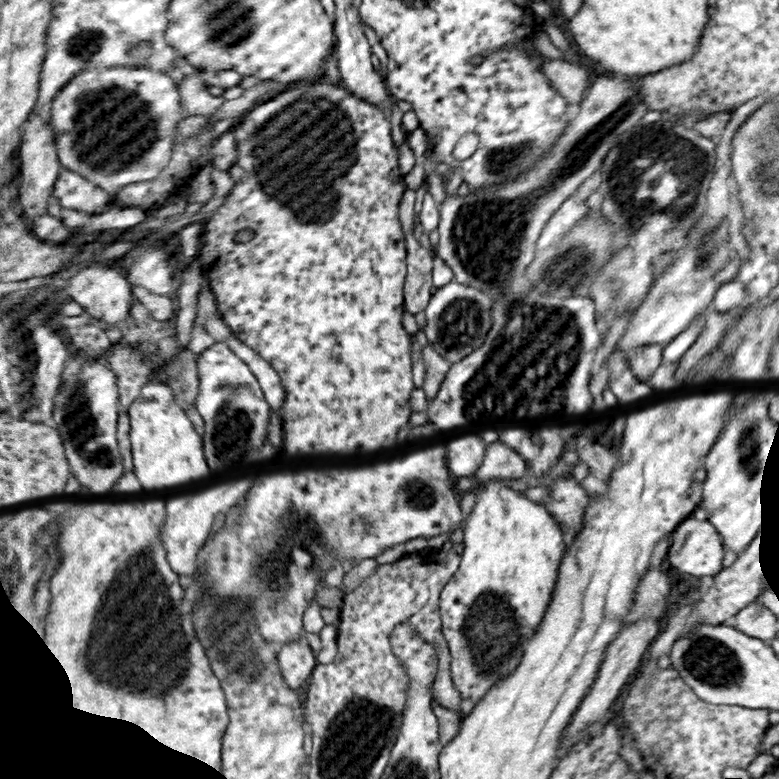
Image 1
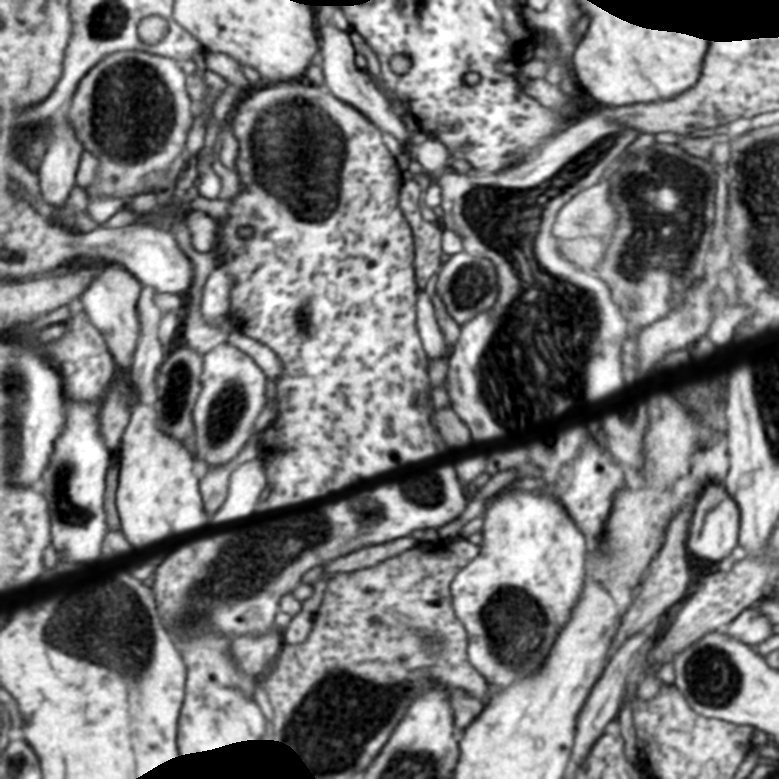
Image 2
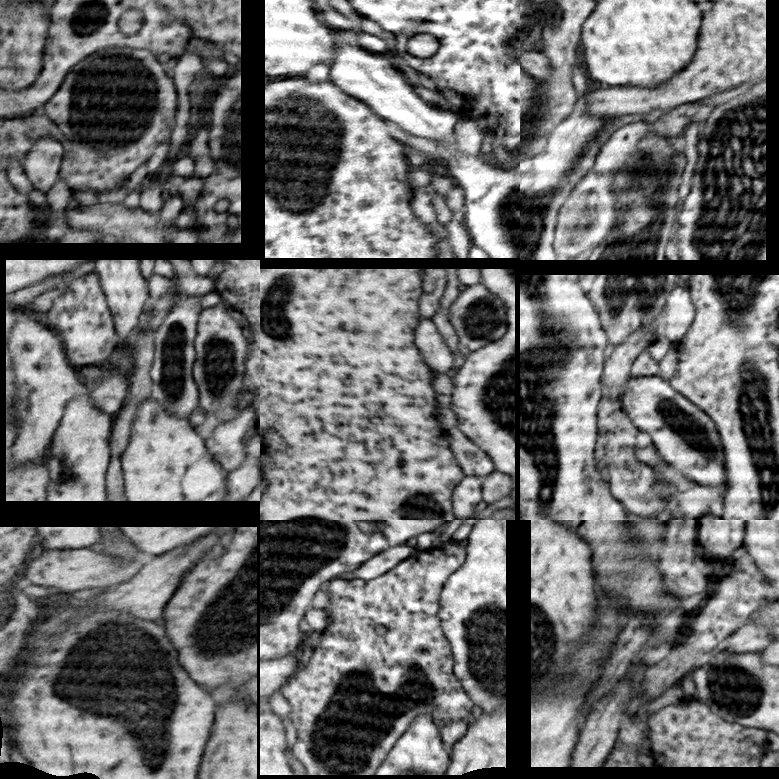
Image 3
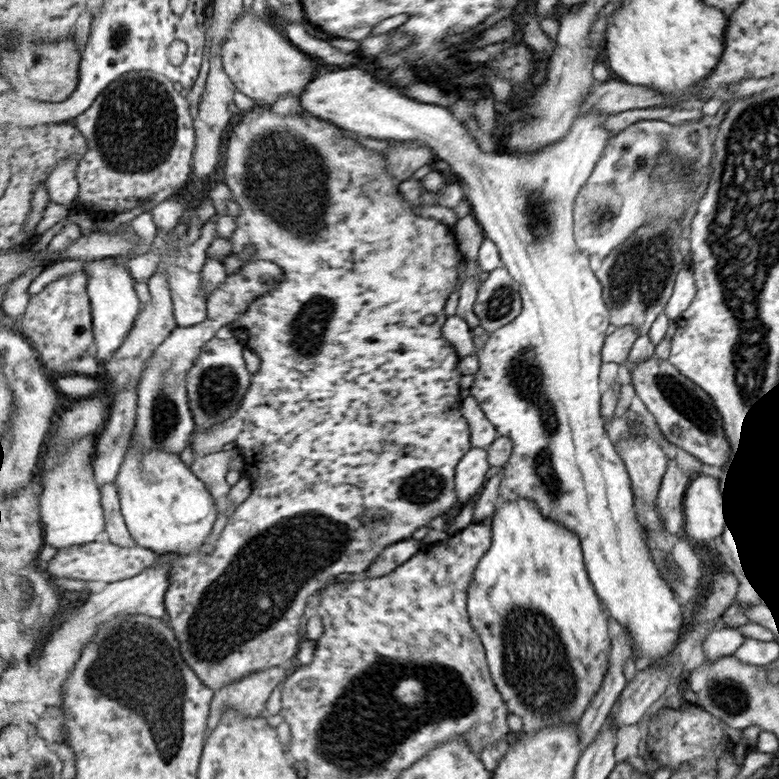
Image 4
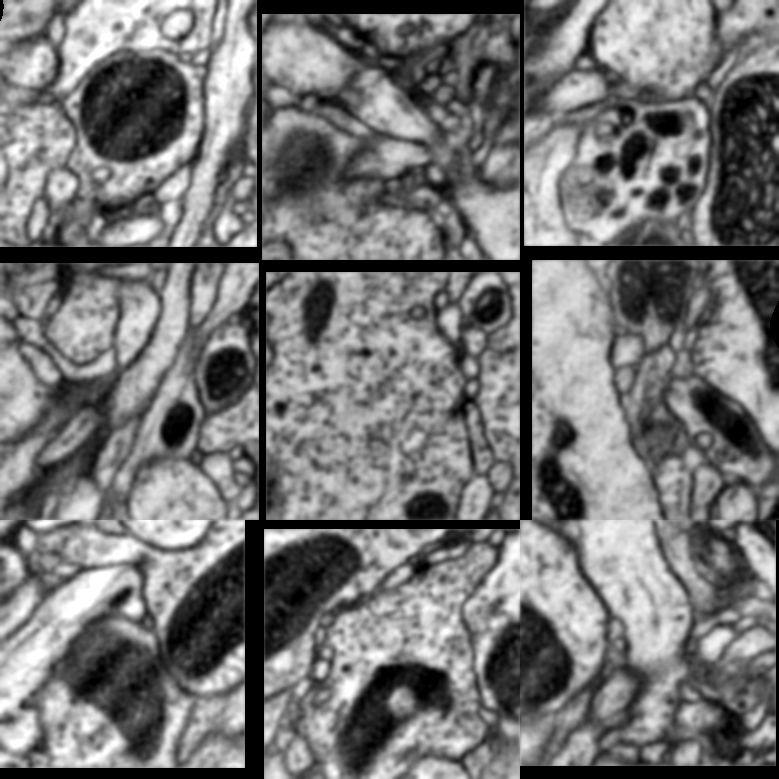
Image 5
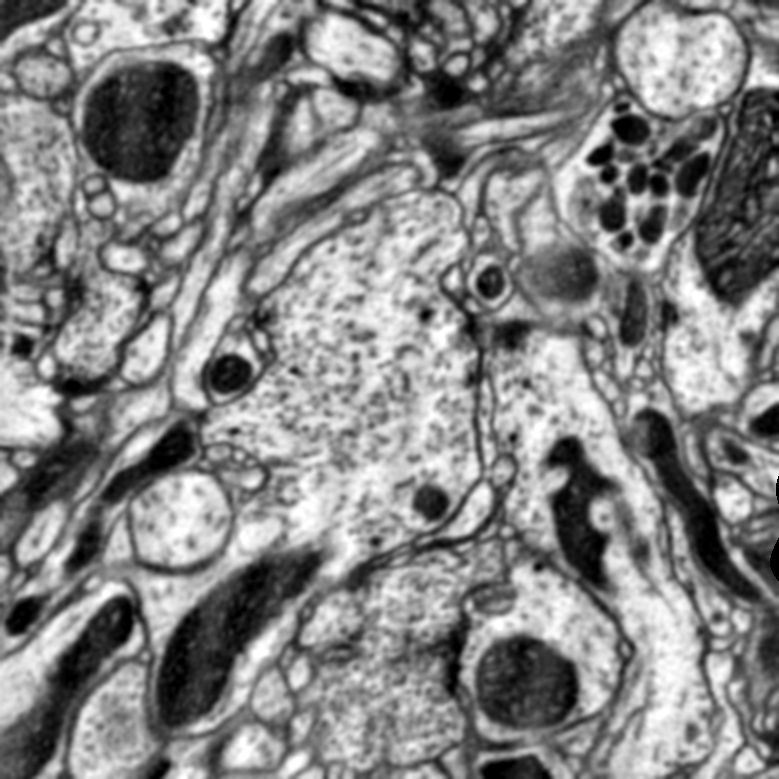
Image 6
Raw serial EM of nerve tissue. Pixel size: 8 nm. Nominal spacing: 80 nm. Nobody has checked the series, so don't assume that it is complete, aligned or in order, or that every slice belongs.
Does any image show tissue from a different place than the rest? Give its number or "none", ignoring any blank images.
none

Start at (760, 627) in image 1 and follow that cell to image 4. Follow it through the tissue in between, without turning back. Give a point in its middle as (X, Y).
(723, 642)

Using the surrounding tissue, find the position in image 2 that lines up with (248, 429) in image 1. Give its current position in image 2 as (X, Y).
(244, 416)

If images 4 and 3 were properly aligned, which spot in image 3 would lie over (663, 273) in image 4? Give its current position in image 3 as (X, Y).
(658, 292)

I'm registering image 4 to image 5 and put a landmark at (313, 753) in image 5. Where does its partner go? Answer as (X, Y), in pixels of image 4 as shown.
(302, 733)

